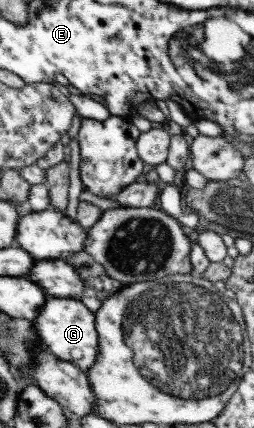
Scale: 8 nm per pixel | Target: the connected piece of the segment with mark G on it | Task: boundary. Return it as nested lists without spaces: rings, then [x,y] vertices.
[[[73,298],[45,299],[34,318],[34,331],[46,350],[61,361],[69,362],[84,372],[93,364],[97,354],[97,333],[93,313]]]

